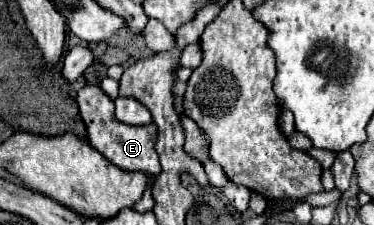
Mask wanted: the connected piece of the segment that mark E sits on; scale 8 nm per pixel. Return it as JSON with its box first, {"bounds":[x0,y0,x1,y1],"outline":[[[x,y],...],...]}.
{"bounds":[77,86,161,176],"outline":[[[85,86],[77,94],[77,104],[79,104],[79,114],[87,126],[87,136],[89,144],[103,154],[111,164],[115,164],[121,170],[129,172],[145,172],[149,176],[159,176],[161,174],[161,164],[159,156],[155,152],[155,142],[157,142],[157,128],[155,124],[147,126],[127,126],[119,122],[113,116],[113,100],[99,88],[99,86]]]}

